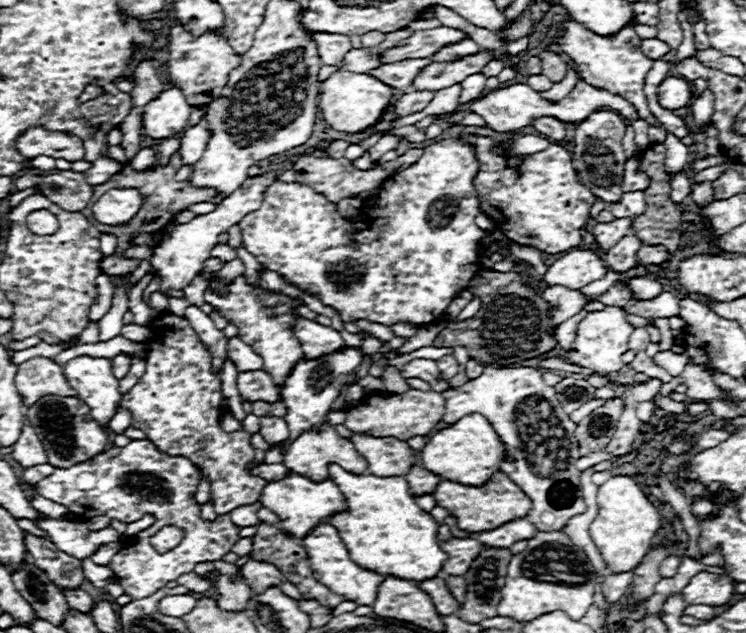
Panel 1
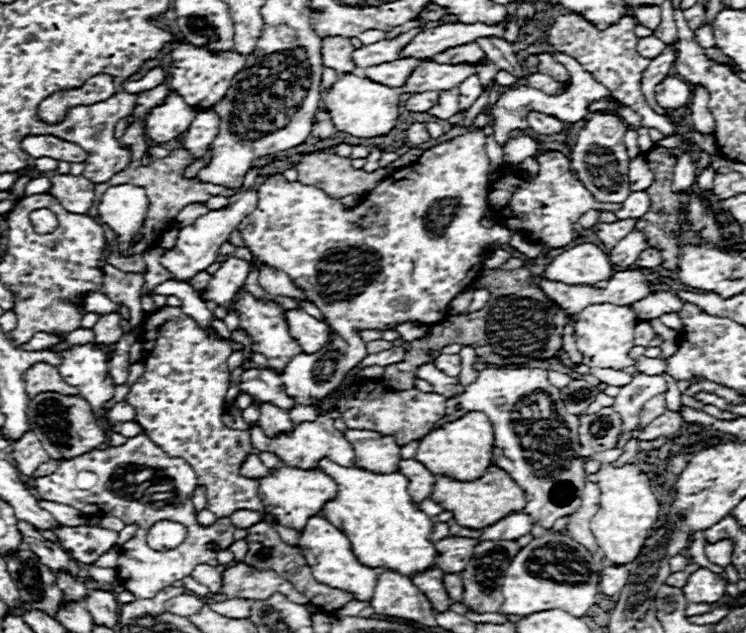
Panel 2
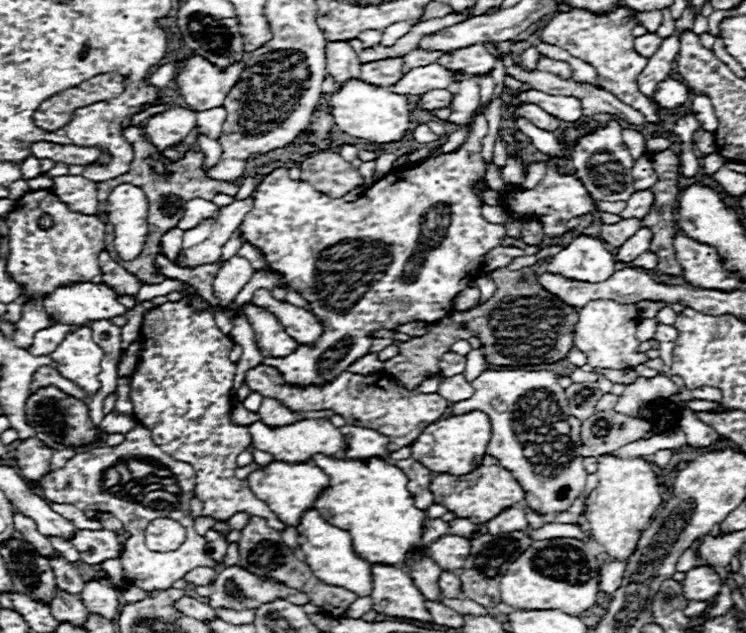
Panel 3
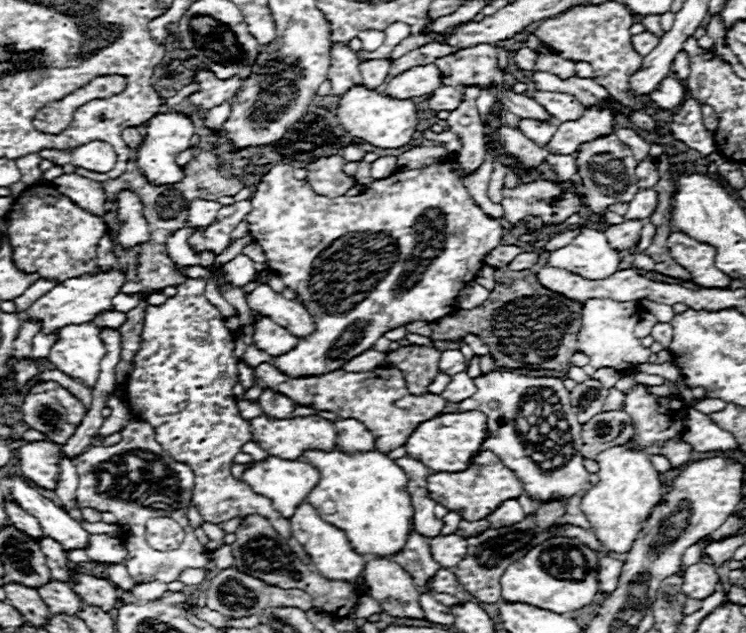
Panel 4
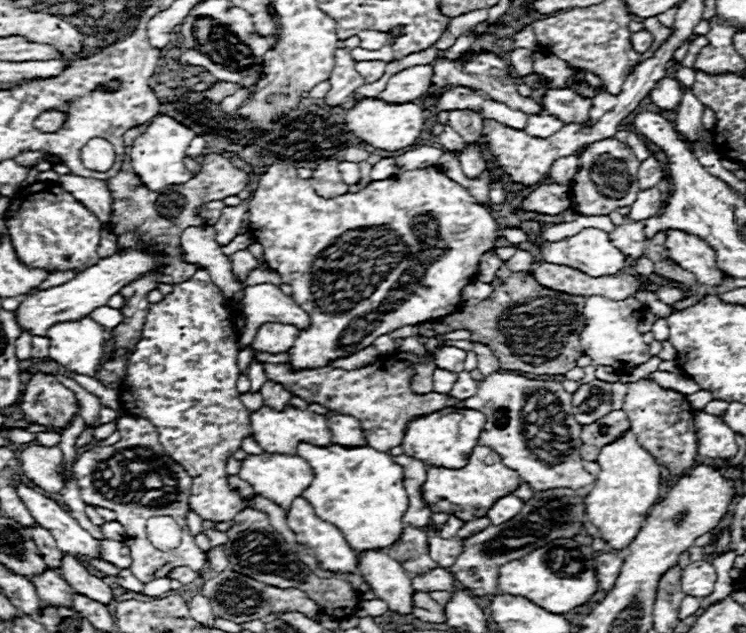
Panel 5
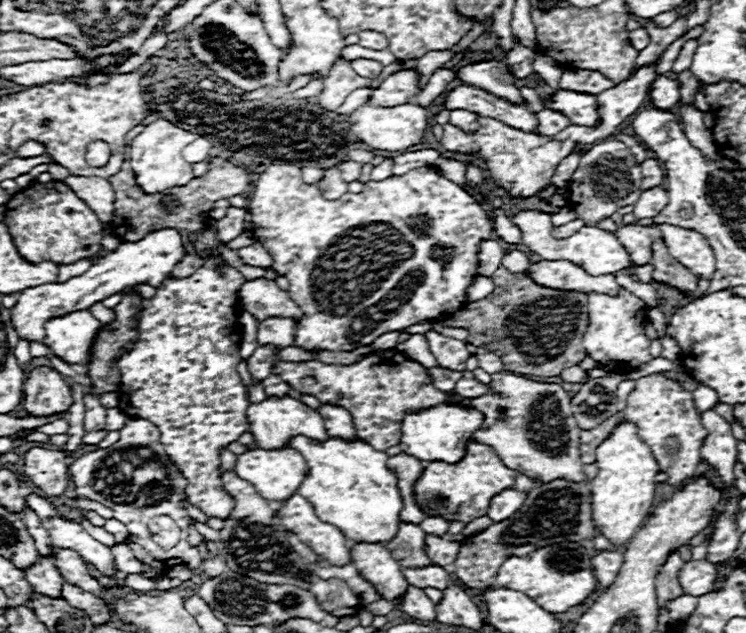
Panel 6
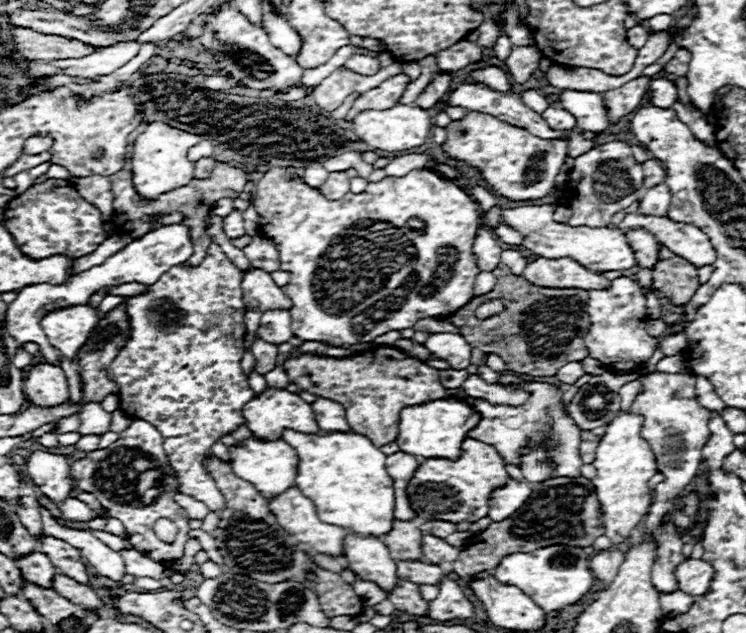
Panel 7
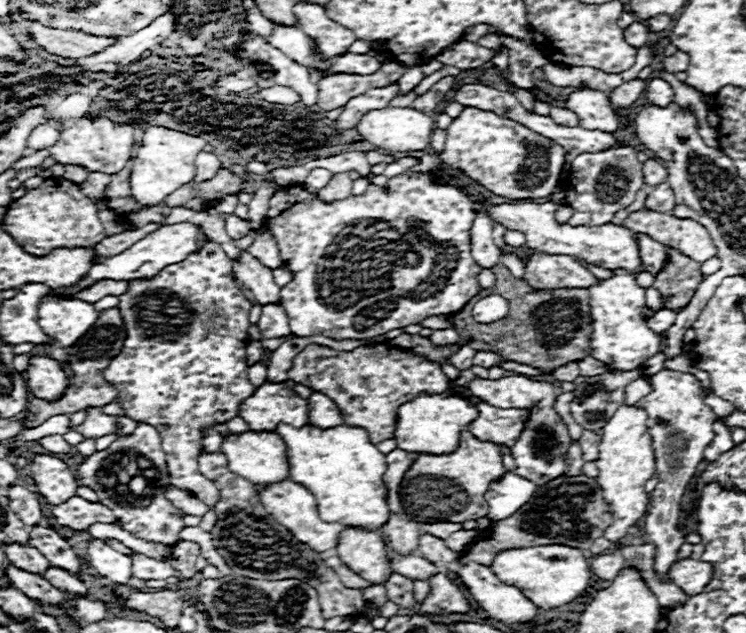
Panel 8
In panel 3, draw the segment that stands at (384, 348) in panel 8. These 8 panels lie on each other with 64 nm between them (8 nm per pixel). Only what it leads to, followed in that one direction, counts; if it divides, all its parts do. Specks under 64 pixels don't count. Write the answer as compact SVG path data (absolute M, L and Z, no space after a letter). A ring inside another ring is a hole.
M266 364L250 368L246 372L246 382L252 390L262 396L282 400L290 410L332 410L342 416L348 424L366 426L378 430L388 438L388 450L398 450L410 446L410 442L432 422L442 418L448 402L440 394L422 394L418 390L406 390L386 372L374 372L368 376L342 372L338 378L326 382L326 386L290 386L284 382L282 374Z

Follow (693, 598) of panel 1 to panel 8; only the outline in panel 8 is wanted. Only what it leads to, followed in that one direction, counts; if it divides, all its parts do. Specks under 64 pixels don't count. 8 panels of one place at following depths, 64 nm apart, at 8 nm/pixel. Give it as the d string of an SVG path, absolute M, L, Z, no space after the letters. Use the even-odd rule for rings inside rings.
M684 558L684 560L674 562L674 566L670 566L668 578L678 588L682 588L688 596L700 594L712 578L712 566L708 562L702 562L702 560Z

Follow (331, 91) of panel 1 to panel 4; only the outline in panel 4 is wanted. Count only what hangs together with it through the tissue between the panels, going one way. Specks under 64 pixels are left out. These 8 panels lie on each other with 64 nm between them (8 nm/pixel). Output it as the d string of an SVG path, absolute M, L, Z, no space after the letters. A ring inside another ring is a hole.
M352 86L342 98L338 108L338 120L346 132L378 148L400 148L408 144L418 126L418 110L412 100L394 100L384 94L370 92L362 86Z

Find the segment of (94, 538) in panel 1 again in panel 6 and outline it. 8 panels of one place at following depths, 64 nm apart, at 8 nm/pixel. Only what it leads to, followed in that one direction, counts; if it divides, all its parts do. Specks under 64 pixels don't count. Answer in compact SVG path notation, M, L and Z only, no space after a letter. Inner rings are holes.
M116 544L116 546L112 548L112 554L114 554L114 558L116 558L118 568L120 568L122 572L126 572L126 574L138 574L138 572L142 574L142 572L152 572L152 566L146 566L146 564L138 562L138 560L134 558L132 550L130 550L126 544Z

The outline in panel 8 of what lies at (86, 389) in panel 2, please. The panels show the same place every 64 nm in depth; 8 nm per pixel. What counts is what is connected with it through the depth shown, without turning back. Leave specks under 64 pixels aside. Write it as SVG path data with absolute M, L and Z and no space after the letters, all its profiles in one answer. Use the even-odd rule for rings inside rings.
M46 296L38 306L38 324L64 346L72 346L98 320L92 304L80 298Z

